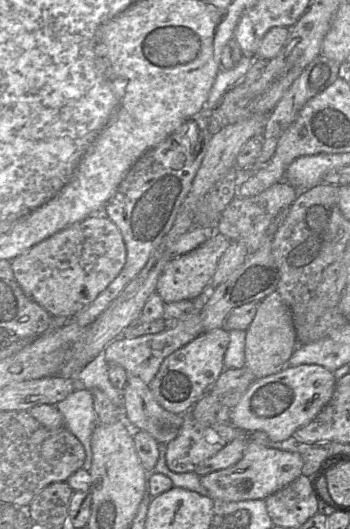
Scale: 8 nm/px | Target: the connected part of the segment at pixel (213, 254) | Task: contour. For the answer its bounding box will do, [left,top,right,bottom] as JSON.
[156,230,231,303]

